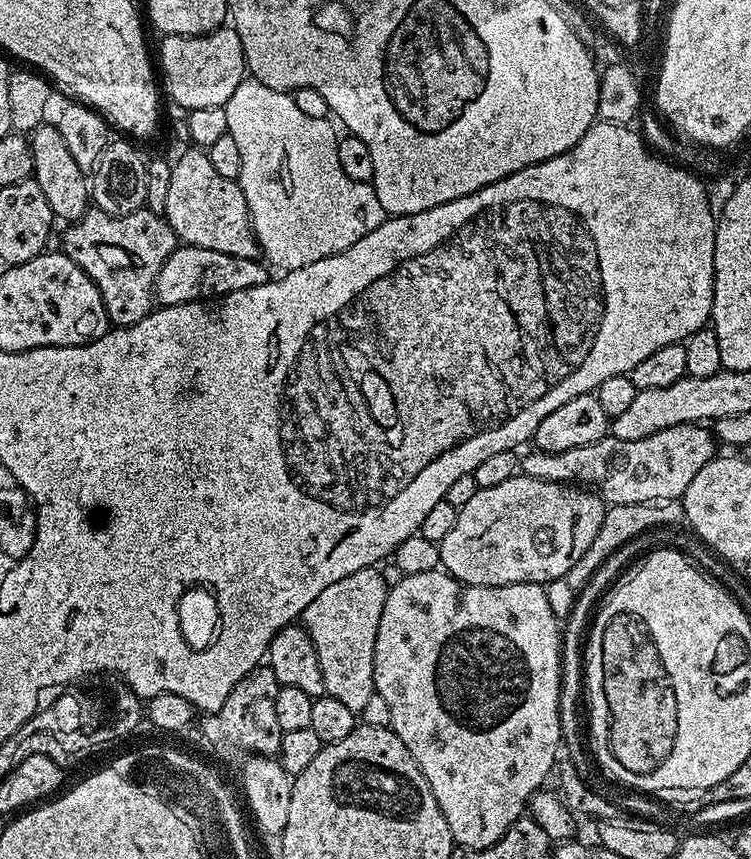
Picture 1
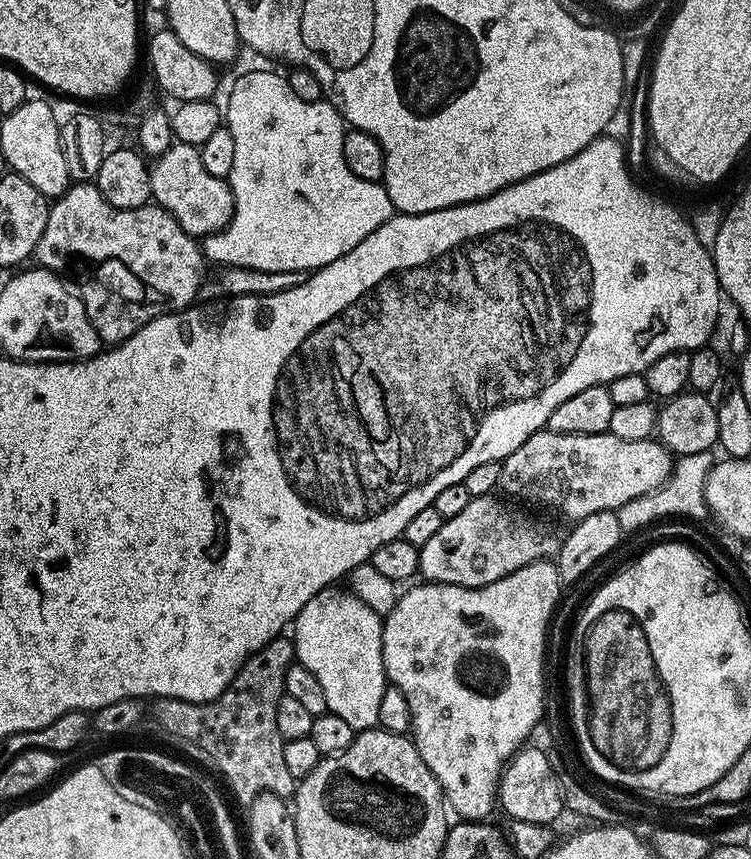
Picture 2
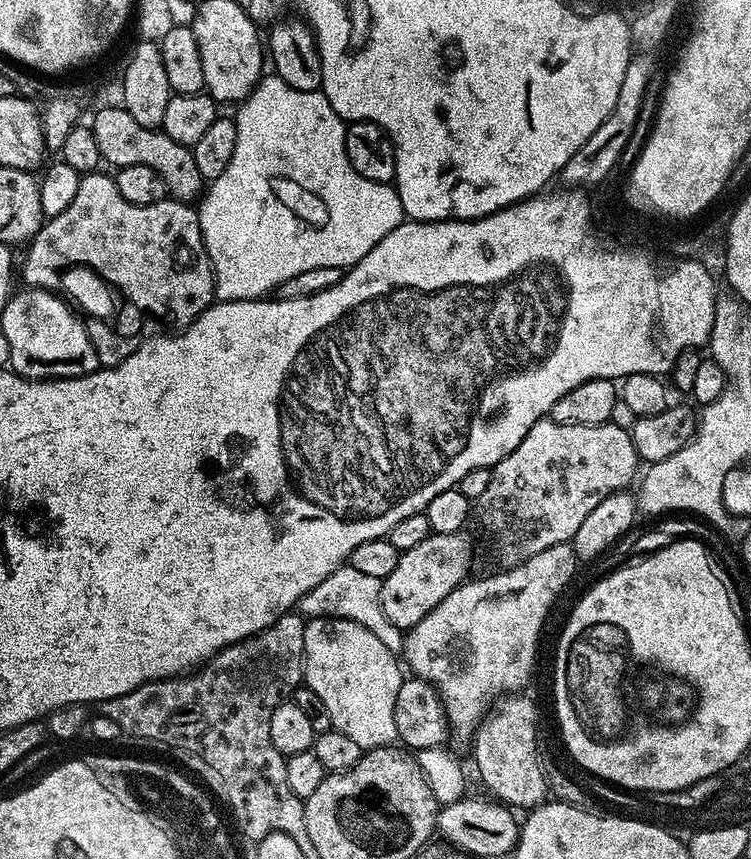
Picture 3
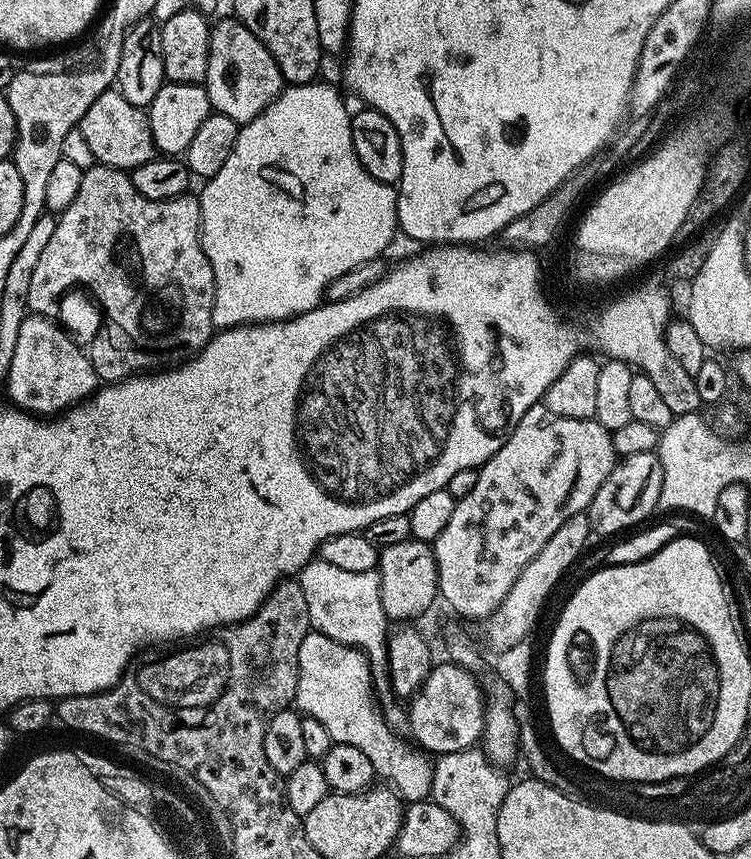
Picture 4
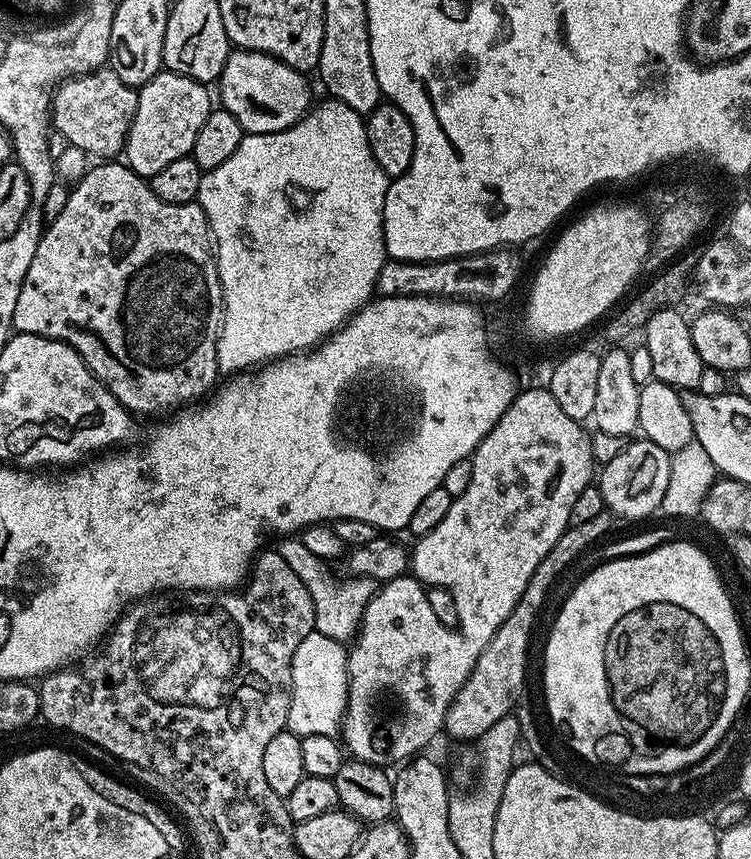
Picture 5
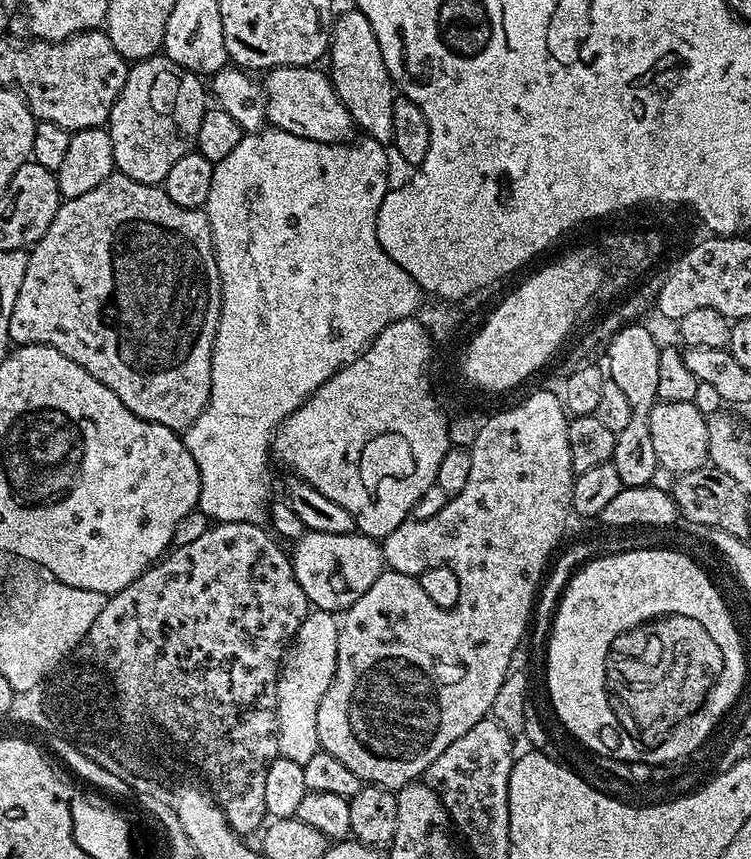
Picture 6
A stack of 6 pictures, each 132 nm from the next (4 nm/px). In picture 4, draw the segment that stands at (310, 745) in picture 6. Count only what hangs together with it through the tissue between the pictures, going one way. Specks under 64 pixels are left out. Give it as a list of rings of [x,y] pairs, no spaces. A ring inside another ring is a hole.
[[[310,630],[306,638],[302,638],[298,666],[300,673],[295,707],[304,716],[322,722],[333,744],[355,746],[357,750],[362,750],[362,754],[370,758],[370,766],[374,766],[377,777],[391,786],[401,801],[408,804],[427,801],[431,797],[433,761],[419,747],[391,732],[387,722],[380,717],[367,657],[357,648]]]

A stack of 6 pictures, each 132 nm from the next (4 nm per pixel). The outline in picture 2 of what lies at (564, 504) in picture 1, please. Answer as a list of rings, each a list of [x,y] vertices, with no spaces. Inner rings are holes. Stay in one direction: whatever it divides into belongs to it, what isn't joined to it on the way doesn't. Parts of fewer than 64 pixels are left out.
[[[499,495],[473,496],[472,500],[454,518],[445,520],[444,525],[420,547],[420,571],[419,575],[425,581],[434,584],[453,584],[463,588],[485,588],[488,584],[498,582],[514,570],[522,570],[522,566],[530,566],[539,560],[555,557],[561,544],[561,537],[548,524],[519,512],[511,503],[505,502]]]

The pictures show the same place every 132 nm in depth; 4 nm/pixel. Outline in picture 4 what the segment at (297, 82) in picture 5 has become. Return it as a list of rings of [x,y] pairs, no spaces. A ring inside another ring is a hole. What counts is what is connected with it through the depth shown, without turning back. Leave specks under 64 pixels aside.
[[[227,18],[211,25],[210,54],[206,66],[206,78],[202,82],[208,90],[213,109],[226,118],[234,118],[236,124],[249,124],[278,94],[284,91],[286,81],[278,70],[270,50],[258,42],[258,38],[242,20]]]

